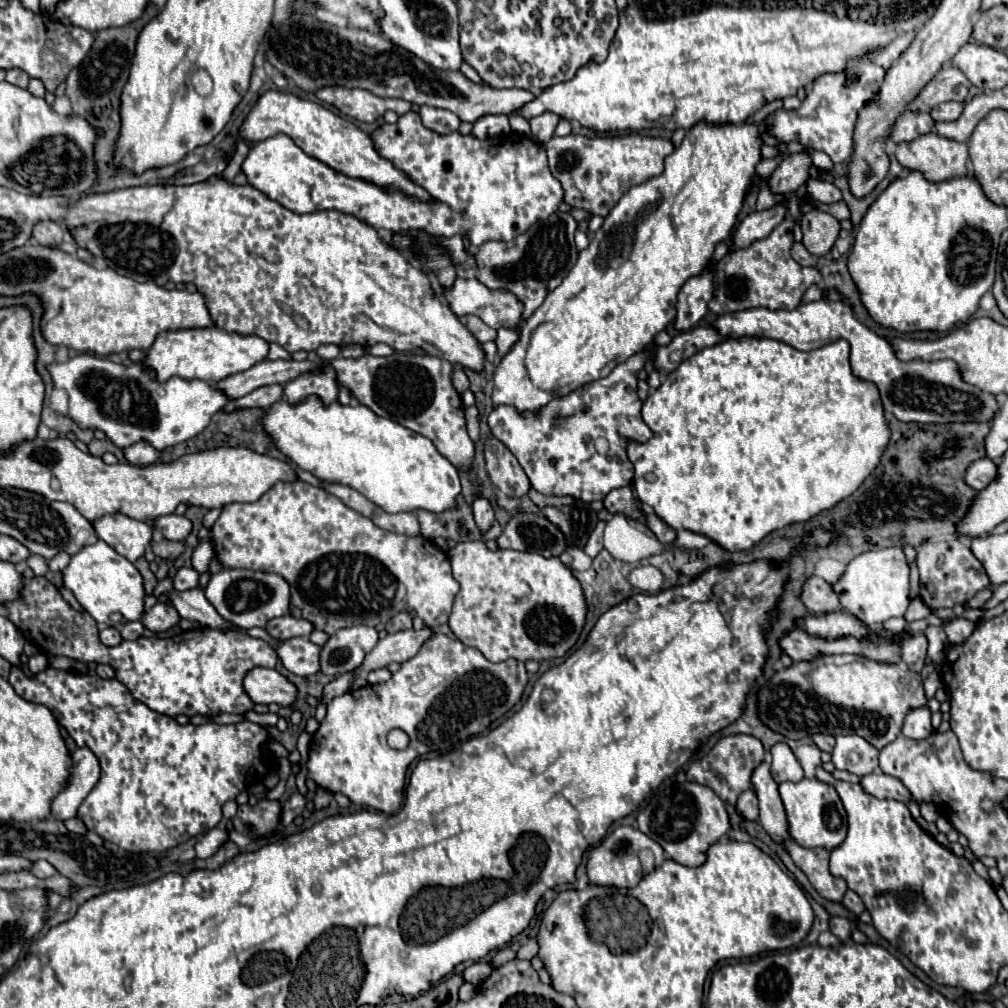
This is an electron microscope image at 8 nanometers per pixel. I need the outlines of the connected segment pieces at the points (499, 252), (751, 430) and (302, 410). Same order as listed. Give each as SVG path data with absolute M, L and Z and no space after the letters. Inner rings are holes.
M562 212L562 250L558 240L560 220L554 216L548 218L546 222L532 226L528 232L516 236L512 242L486 242L476 252L478 260L476 278L492 290L506 288L512 294L516 294L518 300L524 302L522 320L526 320L544 302L544 298L564 280L564 276L568 276L572 266L576 264L578 258L574 244L576 228L578 222L568 212Z
M738 338L738 340L724 340L712 348L704 348L684 360L674 372L666 376L658 390L654 390L642 408L642 418L652 430L652 438L644 444L630 442L628 444L628 458L634 464L634 490L642 504L650 506L668 526L674 530L690 530L700 536L708 536L714 544L728 552L740 552L752 548L764 536L774 530L780 530L794 522L804 522L816 516L822 510L832 508L840 500L848 498L880 464L880 456L888 446L890 428L884 418L884 406L878 394L876 384L860 380L852 374L848 362L848 342L836 340L818 350L800 352L784 342L770 340L770 338Z
M306 396L298 404L274 402L260 418L272 444L298 468L312 472L322 482L344 484L358 490L386 512L430 510L444 512L454 506L460 494L460 478L436 446L400 426L394 420L376 416L368 406L324 404L318 396Z

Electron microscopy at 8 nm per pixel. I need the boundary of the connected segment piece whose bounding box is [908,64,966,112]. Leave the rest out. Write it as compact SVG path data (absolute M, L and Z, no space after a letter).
M946 64L932 82L916 96L914 102L910 102L908 110L914 112L930 112L940 102L964 102L966 98L966 76L954 68L952 64Z

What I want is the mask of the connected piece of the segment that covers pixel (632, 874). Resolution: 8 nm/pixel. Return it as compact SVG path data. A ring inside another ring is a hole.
M618 826L614 828L604 840L602 844L598 844L588 858L588 876L590 876L590 884L600 884L600 886L616 886L616 888L634 888L642 876L644 876L644 868L640 864L640 850L652 850L654 854L654 864L662 864L666 860L664 856L664 848L660 848L660 844L656 844L650 836L642 834L636 828L630 826Z

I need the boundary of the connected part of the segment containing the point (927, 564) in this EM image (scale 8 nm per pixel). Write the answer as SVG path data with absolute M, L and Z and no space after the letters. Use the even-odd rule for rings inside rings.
M960 540L924 542L916 550L916 564L920 572L920 598L928 608L952 608L956 604L964 604L976 592L990 586L984 566Z

